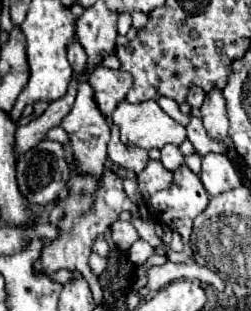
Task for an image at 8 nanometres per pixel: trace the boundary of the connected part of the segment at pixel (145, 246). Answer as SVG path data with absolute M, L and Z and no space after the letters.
M139 239L139 241L135 241L135 243L129 247L127 257L129 257L129 261L133 261L135 265L143 265L153 253L155 253L155 249L153 249L147 241Z

